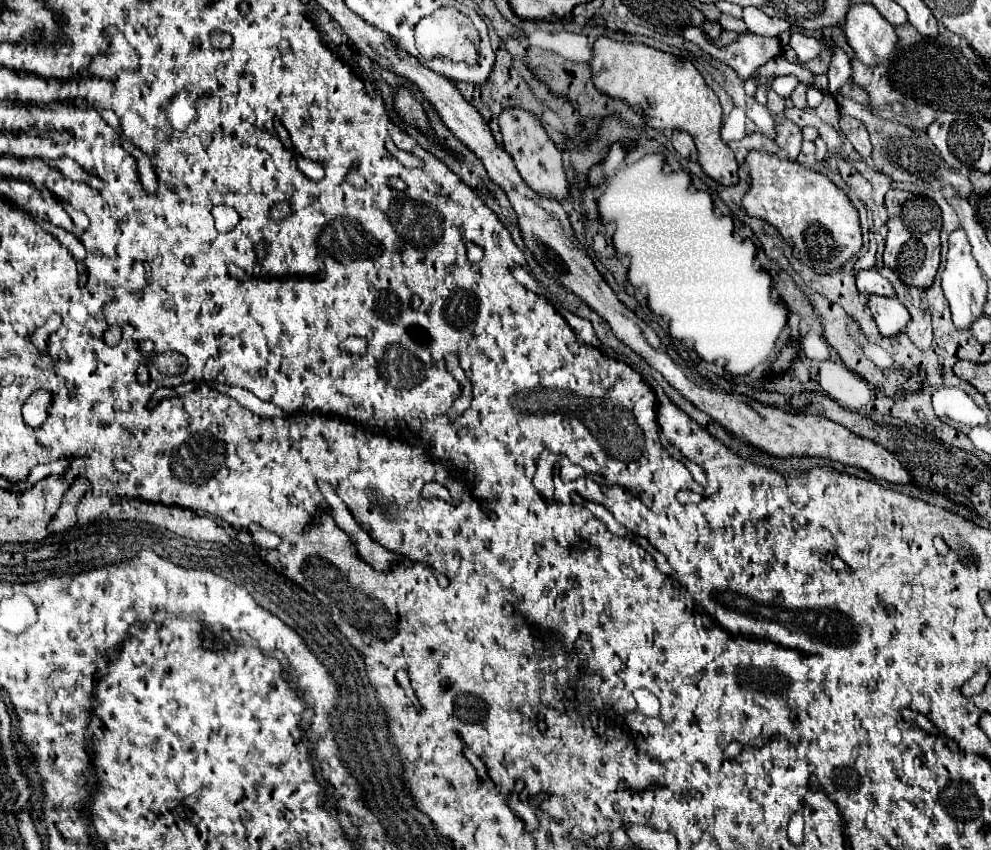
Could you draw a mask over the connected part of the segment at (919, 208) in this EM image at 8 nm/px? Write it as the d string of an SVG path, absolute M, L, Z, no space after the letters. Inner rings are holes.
M888 190L884 196L888 210L888 236L884 250L884 266L892 268L904 286L930 288L940 264L940 228L942 216L934 200L912 198L904 190ZM894 254L894 256L892 256Z

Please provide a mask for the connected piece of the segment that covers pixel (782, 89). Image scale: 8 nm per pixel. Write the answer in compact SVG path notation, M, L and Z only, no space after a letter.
M780 76L780 78L774 78L772 82L772 90L782 98L790 98L790 92L796 86L798 86L798 80L794 76Z

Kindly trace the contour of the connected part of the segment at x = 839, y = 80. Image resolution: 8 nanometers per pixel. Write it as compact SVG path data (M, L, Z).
M834 48L834 56L828 72L828 92L836 96L836 92L850 80L850 74L852 74L852 66L848 54L842 48Z

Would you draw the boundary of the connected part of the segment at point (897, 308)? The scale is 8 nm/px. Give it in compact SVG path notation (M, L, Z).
M870 294L868 308L884 336L900 334L910 322L910 314L898 298L884 298L878 294Z

